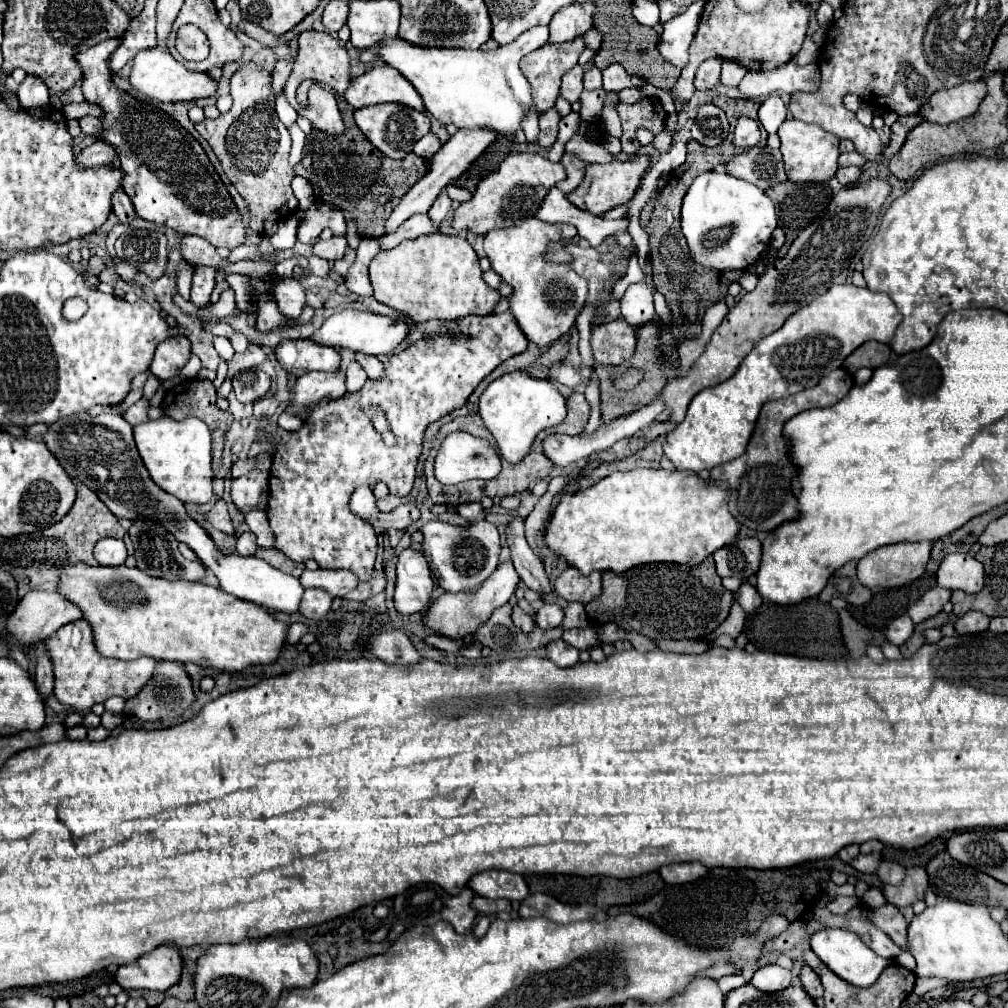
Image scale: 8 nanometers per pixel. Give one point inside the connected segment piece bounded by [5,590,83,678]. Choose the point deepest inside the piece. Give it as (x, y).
(38, 614)

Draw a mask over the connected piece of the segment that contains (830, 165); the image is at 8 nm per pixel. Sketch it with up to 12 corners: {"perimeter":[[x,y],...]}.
{"perimeter":[[799,120],[779,128],[791,182],[827,182],[839,138]]}

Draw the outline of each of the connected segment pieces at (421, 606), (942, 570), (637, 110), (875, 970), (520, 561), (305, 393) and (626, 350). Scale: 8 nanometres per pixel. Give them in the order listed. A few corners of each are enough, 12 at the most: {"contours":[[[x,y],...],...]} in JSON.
{"contours":[[[421,552],[397,558],[395,608],[419,614],[433,592]],[[947,554],[937,586],[975,594],[983,564],[971,554]],[[657,98],[619,104],[623,152],[641,148],[637,128],[659,134],[667,112]],[[821,928],[811,948],[839,978],[871,986],[891,964],[857,934]],[[523,518],[507,526],[513,566],[527,588],[547,594],[543,562],[529,548]],[[341,372],[303,374],[287,412],[303,416],[323,398],[347,392]],[[623,316],[593,330],[593,358],[623,364],[635,332]]]}

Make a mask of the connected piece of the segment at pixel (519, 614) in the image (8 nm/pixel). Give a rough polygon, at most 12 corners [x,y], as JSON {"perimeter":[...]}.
{"perimeter":[[519,606],[513,608],[513,622],[523,632],[535,628],[533,618]]}

